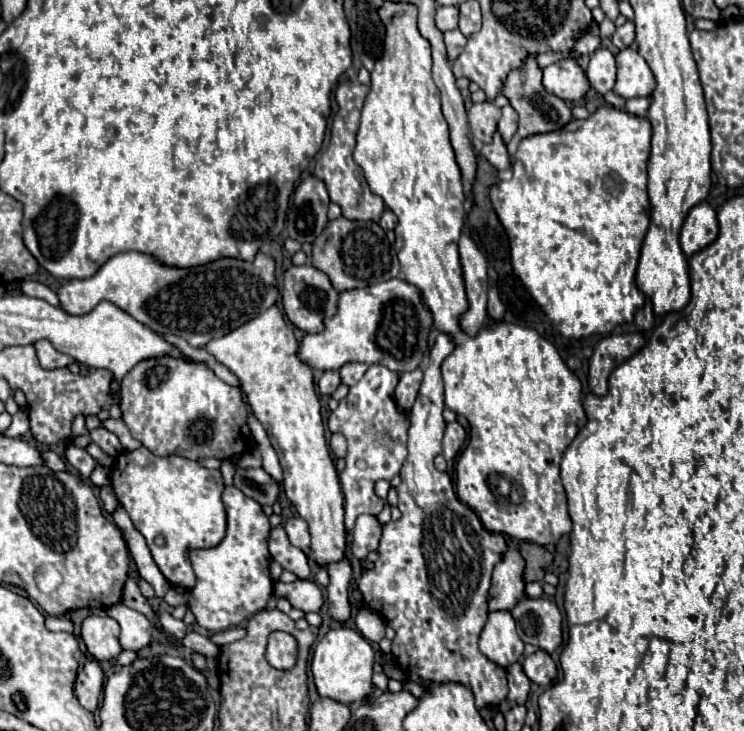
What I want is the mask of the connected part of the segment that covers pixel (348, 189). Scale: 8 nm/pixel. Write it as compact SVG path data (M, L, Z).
M351 81L339 83L339 87L335 91L335 101L339 105L339 111L337 111L333 125L331 125L331 139L329 139L327 149L317 157L317 165L315 165L315 175L327 183L327 191L329 191L331 201L335 201L343 209L343 217L349 217L355 221L379 221L379 217L385 209L383 199L379 195L371 193L365 177L361 177L359 165L353 161L361 105L363 105L367 93L369 93L367 85L351 83Z

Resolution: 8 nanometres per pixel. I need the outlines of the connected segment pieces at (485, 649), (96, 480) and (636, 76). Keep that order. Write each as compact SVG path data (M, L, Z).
M491 613L487 625L479 637L481 653L495 665L507 669L509 665L523 659L525 643L515 631L515 621L511 613Z
M97 465L95 467L95 471L91 473L91 483L93 485L97 485L97 487L103 487L103 485L109 485L111 481L109 481L109 469L105 469L105 467L101 467L101 465Z
M631 47L617 55L617 81L613 93L623 99L647 97L653 93L653 73L645 59Z

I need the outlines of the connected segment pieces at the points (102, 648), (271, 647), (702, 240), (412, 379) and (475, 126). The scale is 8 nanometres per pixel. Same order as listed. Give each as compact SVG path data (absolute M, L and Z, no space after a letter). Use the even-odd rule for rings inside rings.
M89 615L83 621L81 637L87 645L87 651L97 661L115 659L121 653L119 645L119 625L107 615Z
M271 631L267 639L267 651L265 657L271 667L289 671L297 663L297 641L291 633L285 631Z
M703 201L697 207L693 207L683 223L681 229L681 249L687 257L691 257L693 253L701 251L703 247L707 247L709 243L713 243L717 239L719 233L719 223L717 223L717 215L715 211Z
M417 367L415 371L409 371L409 373L403 373L401 379L399 379L399 385L395 389L395 397L401 405L401 409L409 411L413 407L413 401L419 393L419 385L423 381L423 371L421 367Z
M489 101L473 103L469 109L469 129L475 141L489 143L493 133L497 131L497 121L501 117L501 109Z

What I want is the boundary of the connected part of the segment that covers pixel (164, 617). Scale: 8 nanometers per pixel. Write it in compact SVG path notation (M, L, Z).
M161 613L161 623L163 623L163 627L165 627L171 635L175 635L177 639L181 639L181 637L187 633L185 623L183 623L183 621L173 619L173 617L171 617L171 613Z

